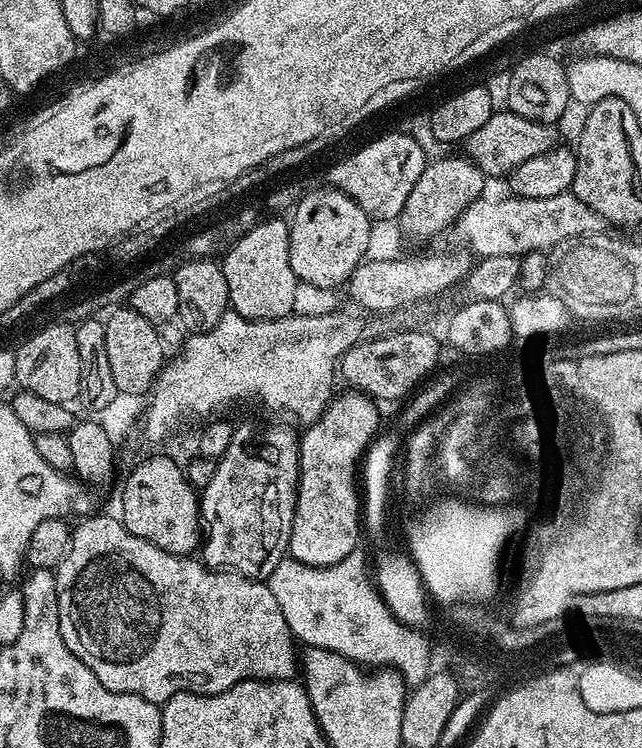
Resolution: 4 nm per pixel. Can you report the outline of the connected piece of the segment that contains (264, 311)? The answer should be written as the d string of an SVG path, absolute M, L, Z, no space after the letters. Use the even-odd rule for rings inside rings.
M266 220L255 228L240 247L223 253L228 303L231 311L247 320L277 320L293 315L298 281L290 266L290 238L287 220Z

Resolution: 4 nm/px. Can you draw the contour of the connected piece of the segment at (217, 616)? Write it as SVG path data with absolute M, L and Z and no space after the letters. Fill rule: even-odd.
M89 515L89 516L88 516L88 517L87 517L87 518L84 518L84 519L88 519L88 518L89 518L89 520L84 520L84 521L82 521L82 522L81 522L81 524L80 524L80 525L78 525L78 526L77 526L77 525L75 525L75 527L73 527L73 528L72 528L72 541L71 541L71 542L70 542L70 546L69 546L69 547L68 547L68 552L67 552L67 554L66 554L66 555L65 555L65 556L64 556L64 557L63 557L63 558L62 558L62 562L61 562L61 563L60 563L60 564L59 564L59 565L58 565L58 567L57 567L57 568L55 568L55 570L54 570L54 571L55 571L55 574L56 574L56 597L57 597L57 598L58 598L58 626L59 626L59 627L60 627L60 629L61 629L61 630L62 630L62 640L63 640L63 641L64 641L64 642L66 642L66 646L67 646L67 647L68 647L68 648L69 648L69 649L70 649L70 651L72 651L72 653L74 653L74 654L75 654L75 655L76 655L76 656L77 656L77 658L78 658L78 659L80 659L80 660L81 660L81 662L83 662L83 664L85 664L85 665L86 665L86 666L90 666L90 670L91 670L91 671L92 671L92 673L93 673L93 674L94 674L94 678L98 678L98 682L102 682L102 686L106 686L106 690L110 690L110 691L111 691L111 692L121 692L121 693L122 693L122 694L134 694L134 695L135 695L135 696L141 696L141 697L142 697L142 698L146 698L146 699L147 699L147 700L148 700L148 701L149 701L149 702L151 702L151 703L152 703L152 704L154 704L154 705L157 705L157 706L160 706L160 705L163 705L163 703L164 703L164 701L166 701L166 700L169 700L169 698L170 698L170 697L172 697L172 696L173 696L173 695L174 695L174 694L178 694L178 693L179 693L179 692L200 692L200 693L201 693L201 694L203 694L203 695L204 695L204 696L209 696L209 695L210 695L210 694L214 694L214 693L215 693L215 692L221 692L221 691L222 691L222 690L230 690L230 686L234 686L234 685L235 685L235 684L237 684L237 683L238 683L238 682L242 682L242 681L243 681L243 680L291 680L291 679L293 679L293 677L295 677L295 676L296 676L296 675L297 675L297 672L298 672L298 644L297 644L297 641L296 641L296 640L295 640L295 639L294 639L294 637L293 637L293 634L292 634L292 631L291 631L291 630L290 630L290 626L286 626L286 618L282 618L282 606L278 606L278 598L274 598L274 594L273 594L273 593L272 593L272 591L271 591L271 590L269 590L269 588L268 588L268 585L267 585L267 583L265 583L265 581L264 581L264 580L252 580L252 579L251 579L251 578L250 578L250 577L249 577L249 576L243 576L243 575L242 575L242 574L238 574L238 573L237 573L237 572L229 572L229 571L227 571L227 570L217 570L217 569L215 569L215 568L210 568L210 567L208 567L208 565L207 565L207 564L205 564L205 563L203 563L203 562L201 562L201 561L200 561L200 560L199 560L199 559L196 559L196 558L193 558L193 557L192 557L192 556L191 556L191 555L186 555L186 556L175 556L175 555L174 555L174 554L170 554L170 553L169 553L169 552L167 552L167 551L166 551L166 550L162 550L162 549L161 549L161 548L159 548L159 547L158 547L158 546L154 546L154 545L153 545L153 544L151 544L151 543L150 543L150 542L146 542L146 541L145 541L145 540L143 540L143 539L142 539L142 538L138 538L138 537L137 537L137 536L135 536L135 535L134 535L134 534L130 534L130 530L126 530L126 526L125 526L125 525L124 525L124 521L123 521L123 519L120 519L120 518L117 518L117 517L116 517L116 520L115 520L115 518L114 518L114 517L112 517L112 516L92 516L92 517L91 517L91 516L92 516L92 515Z

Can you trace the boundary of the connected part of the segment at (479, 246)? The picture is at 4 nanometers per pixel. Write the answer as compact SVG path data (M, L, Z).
M571 191L562 194L554 194L554 198L507 198L508 200L487 200L481 198L475 200L471 206L465 210L456 223L452 225L451 235L456 235L456 240L460 244L465 244L467 251L473 257L483 258L486 256L514 256L523 258L529 252L544 252L557 248L562 242L567 240L576 240L580 236L592 236L600 234L600 231L606 228L606 225L596 212L590 210L588 206Z

